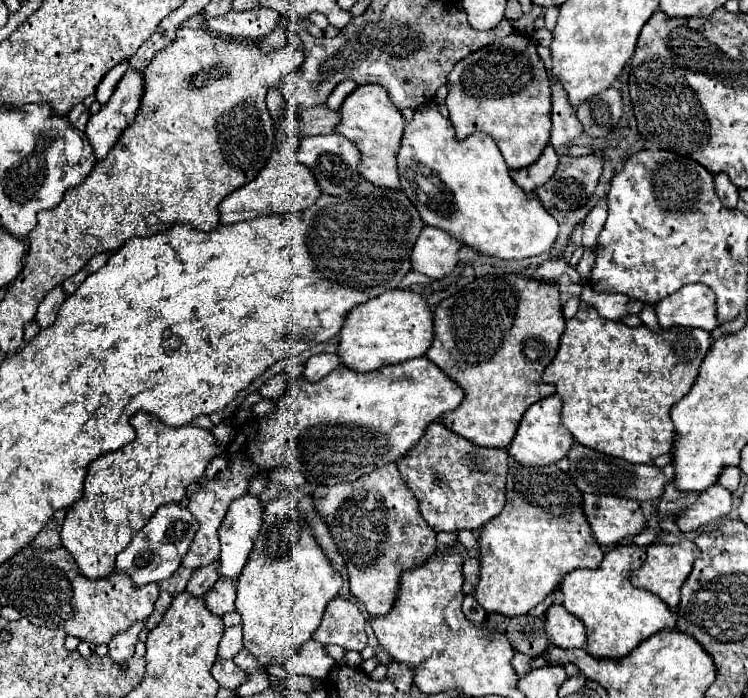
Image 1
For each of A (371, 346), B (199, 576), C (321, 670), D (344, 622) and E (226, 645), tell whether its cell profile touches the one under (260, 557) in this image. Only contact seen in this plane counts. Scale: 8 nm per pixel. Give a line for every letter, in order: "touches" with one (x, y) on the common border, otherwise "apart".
A: apart
B: apart
C: touches (297, 651)
D: touches (322, 617)
E: touches (242, 634)

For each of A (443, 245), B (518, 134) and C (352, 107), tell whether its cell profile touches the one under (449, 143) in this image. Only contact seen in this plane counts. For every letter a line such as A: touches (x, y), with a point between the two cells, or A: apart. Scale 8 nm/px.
A: touches (444, 232)
B: touches (483, 133)
C: touches (397, 154)

